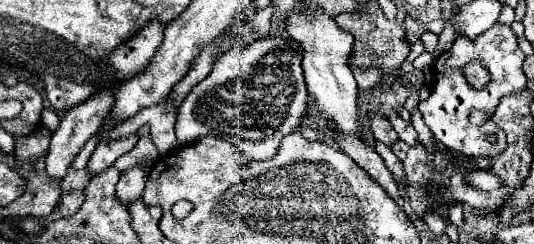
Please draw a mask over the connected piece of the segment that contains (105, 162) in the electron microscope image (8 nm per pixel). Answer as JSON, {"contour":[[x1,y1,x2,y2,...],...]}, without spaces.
{"contour":[[133,134,133,136,123,138,123,140,101,142,101,144,97,144,95,152,93,152,91,158,89,158,87,170,89,170,93,176,99,174,99,172,103,172,103,170,107,170,107,168,109,168,121,154,129,152,129,150,137,144,137,140,139,140,139,138]]}

